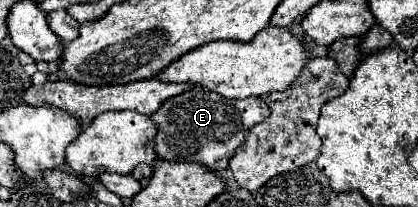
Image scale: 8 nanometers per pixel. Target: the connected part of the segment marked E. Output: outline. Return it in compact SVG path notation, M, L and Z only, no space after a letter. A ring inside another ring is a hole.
M194 88L190 92L170 98L158 112L150 118L158 124L156 152L162 160L176 162L198 162L214 172L228 168L228 160L234 152L246 142L246 132L266 120L270 108L262 98L244 98L244 100L226 100L224 96Z

